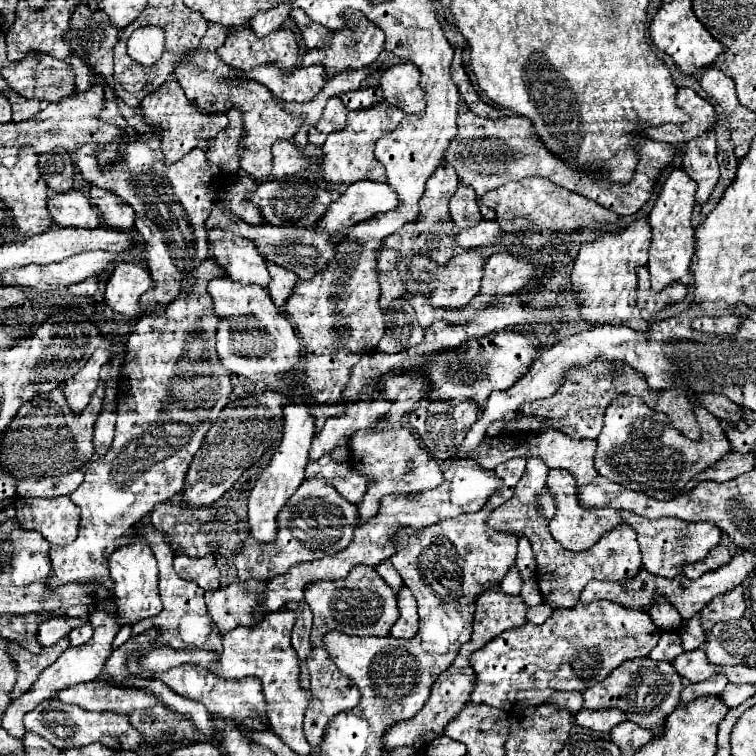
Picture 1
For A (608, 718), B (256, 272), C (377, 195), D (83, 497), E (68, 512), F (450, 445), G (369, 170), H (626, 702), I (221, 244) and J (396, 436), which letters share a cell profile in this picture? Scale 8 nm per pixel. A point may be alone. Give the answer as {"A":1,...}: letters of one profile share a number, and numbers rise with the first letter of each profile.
{"A":1,"B":2,"C":3,"D":4,"E":5,"F":6,"G":7,"H":8,"I":2,"J":9}

